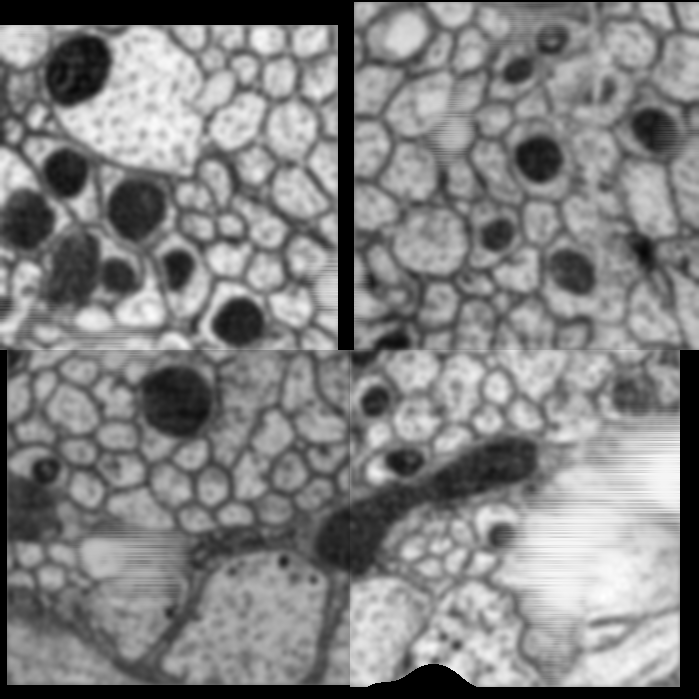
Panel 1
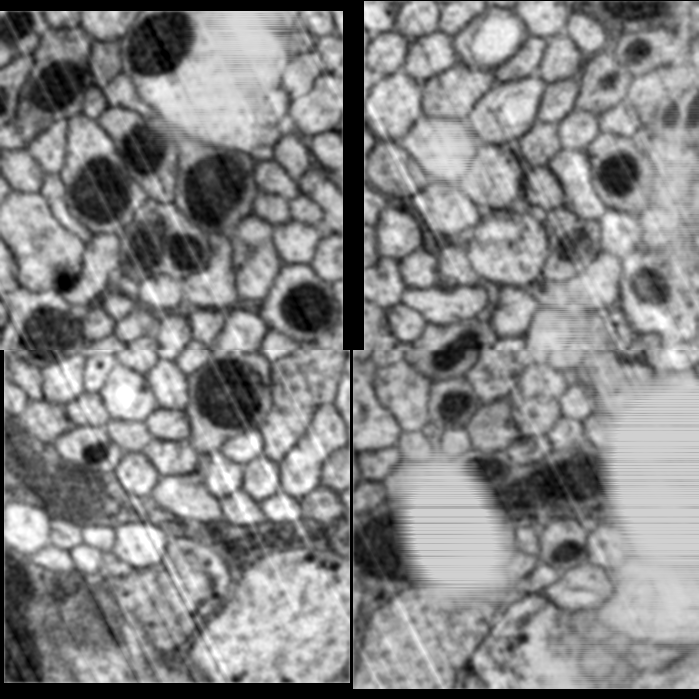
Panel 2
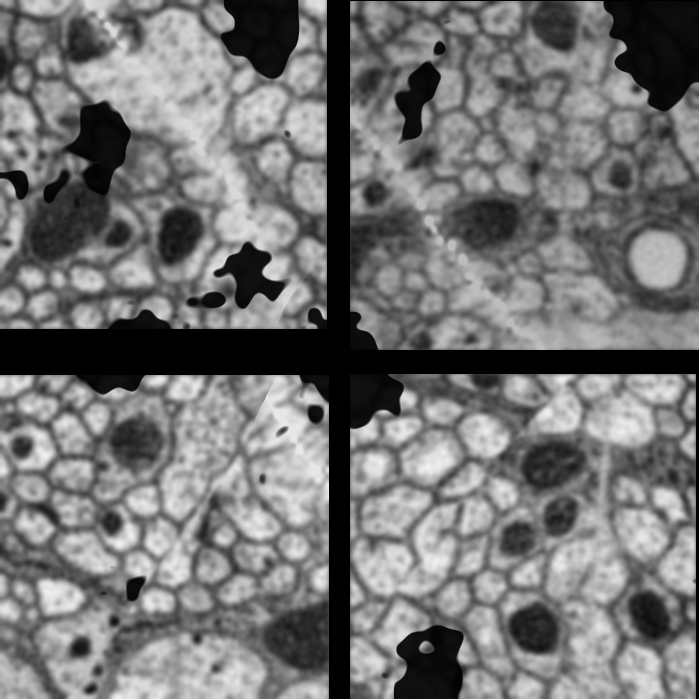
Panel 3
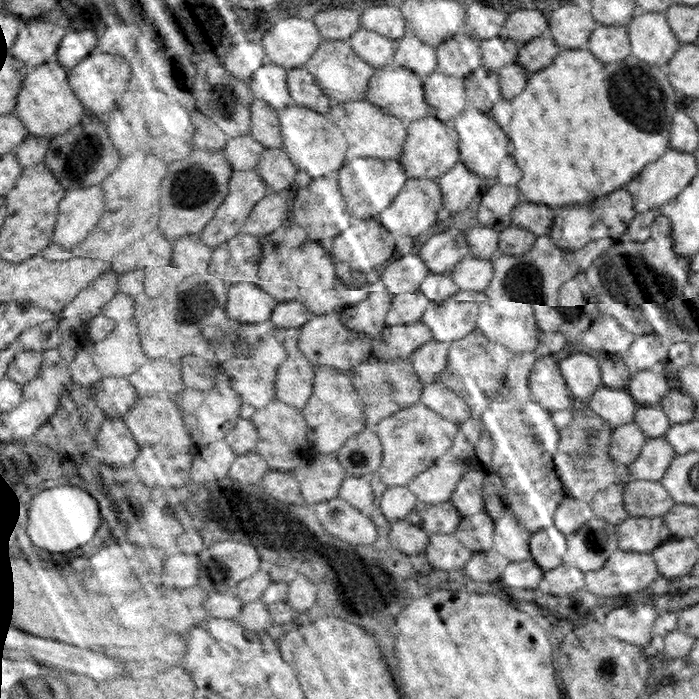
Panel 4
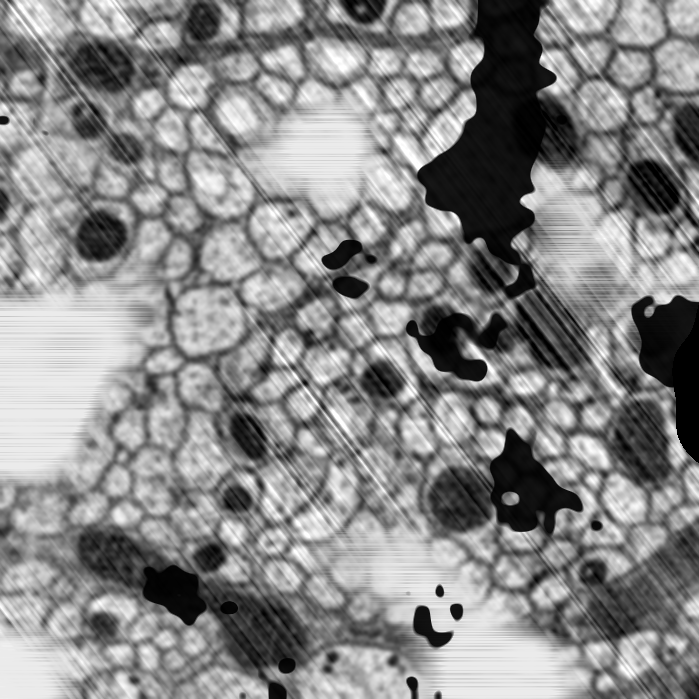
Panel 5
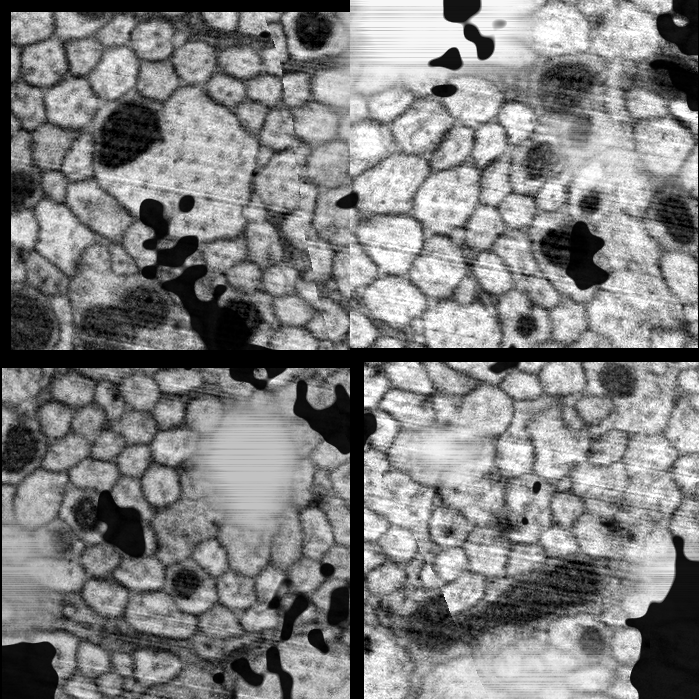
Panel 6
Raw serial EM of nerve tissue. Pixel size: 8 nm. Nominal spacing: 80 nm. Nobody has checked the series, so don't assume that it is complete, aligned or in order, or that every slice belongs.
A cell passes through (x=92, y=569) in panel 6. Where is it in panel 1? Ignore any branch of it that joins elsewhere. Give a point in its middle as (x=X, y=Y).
(x=81, y=452)

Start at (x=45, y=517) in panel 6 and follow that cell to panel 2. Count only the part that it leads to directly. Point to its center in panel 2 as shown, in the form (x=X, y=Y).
(x=62, y=381)

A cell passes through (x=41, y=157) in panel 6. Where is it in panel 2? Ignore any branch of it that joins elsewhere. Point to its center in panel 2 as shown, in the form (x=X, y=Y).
(x=104, y=60)

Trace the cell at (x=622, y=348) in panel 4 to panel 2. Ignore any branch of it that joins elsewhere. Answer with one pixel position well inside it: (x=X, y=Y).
(x=212, y=287)

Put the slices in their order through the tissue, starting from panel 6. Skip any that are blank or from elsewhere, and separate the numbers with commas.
6, 4, 3, 5, 1, 2

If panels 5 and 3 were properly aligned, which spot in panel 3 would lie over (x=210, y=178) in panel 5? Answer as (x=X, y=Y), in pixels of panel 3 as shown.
(x=432, y=557)

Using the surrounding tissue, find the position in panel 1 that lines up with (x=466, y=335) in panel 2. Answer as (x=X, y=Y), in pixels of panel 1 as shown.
(x=393, y=329)

